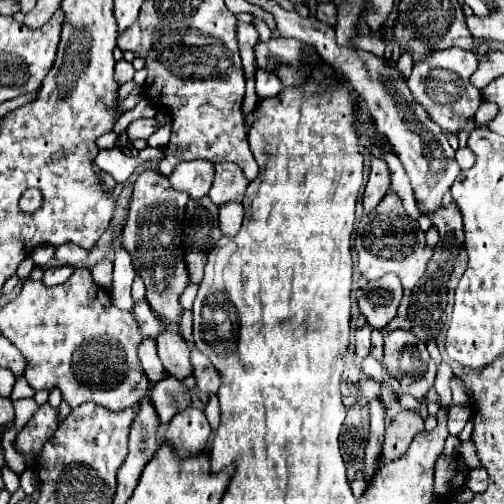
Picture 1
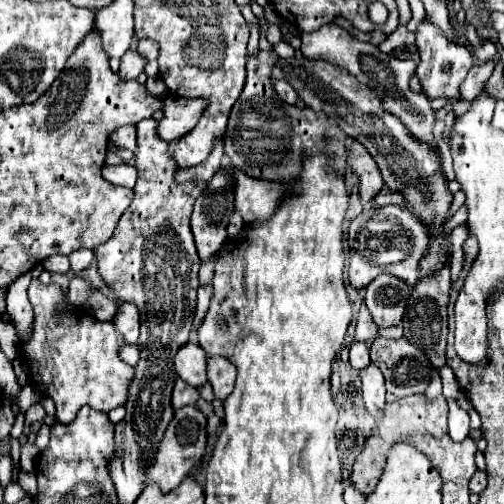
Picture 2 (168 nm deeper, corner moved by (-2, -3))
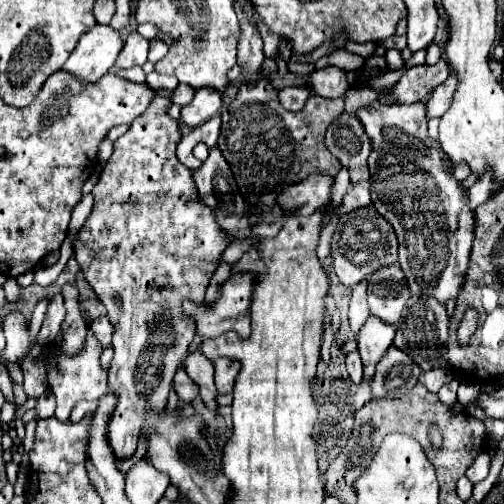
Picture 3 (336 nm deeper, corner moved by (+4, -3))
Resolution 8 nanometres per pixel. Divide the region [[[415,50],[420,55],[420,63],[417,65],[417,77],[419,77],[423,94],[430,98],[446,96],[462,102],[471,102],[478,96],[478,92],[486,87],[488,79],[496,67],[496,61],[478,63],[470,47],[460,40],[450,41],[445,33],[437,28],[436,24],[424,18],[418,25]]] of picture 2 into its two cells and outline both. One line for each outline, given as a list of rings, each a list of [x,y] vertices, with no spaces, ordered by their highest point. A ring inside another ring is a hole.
[[[424,18],[417,28],[414,33],[416,35],[414,49],[420,54],[420,63],[415,72],[419,77],[423,94],[430,98],[446,96],[459,100],[460,85],[475,63],[472,50],[462,40],[453,42],[447,39],[445,33],[427,18]]]
[[[496,61],[475,62],[460,85],[458,101],[471,102],[474,100],[478,96],[478,92],[486,87],[495,67]]]

